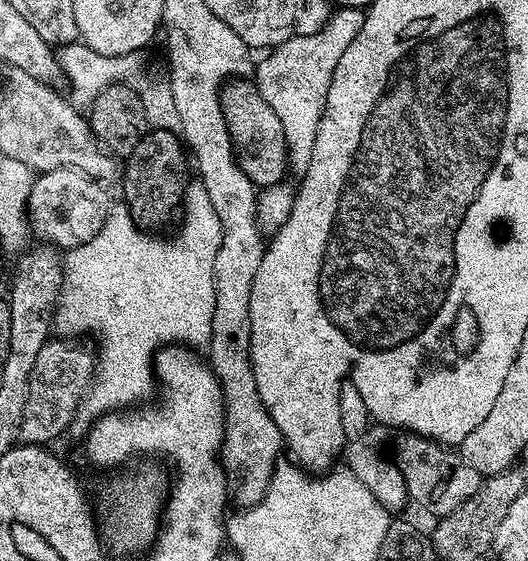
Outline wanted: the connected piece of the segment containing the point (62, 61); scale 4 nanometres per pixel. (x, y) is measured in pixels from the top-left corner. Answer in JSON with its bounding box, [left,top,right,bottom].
[56,41,180,131]

